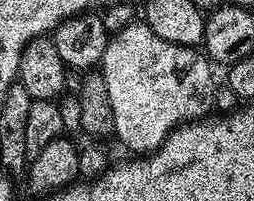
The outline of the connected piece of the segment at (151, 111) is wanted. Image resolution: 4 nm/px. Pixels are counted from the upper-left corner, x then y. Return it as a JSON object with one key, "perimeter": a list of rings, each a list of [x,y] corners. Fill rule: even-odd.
{"perimeter":[[[134,21],[127,24],[124,29],[110,38],[107,45],[107,53],[103,53],[99,68],[99,74],[105,78],[105,84],[107,85],[107,97],[109,98],[111,113],[113,114],[113,135],[115,139],[118,139],[127,150],[133,151],[129,153],[137,157],[144,157],[149,152],[161,147],[165,138],[181,124],[206,118],[214,110],[213,93],[215,82],[213,83],[213,70],[215,70],[214,64],[197,47],[184,47],[183,45],[175,45],[171,41],[163,41],[163,37],[159,37],[156,33],[151,33],[151,29],[144,21]]]}

